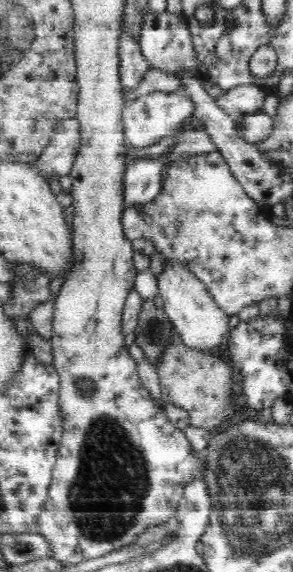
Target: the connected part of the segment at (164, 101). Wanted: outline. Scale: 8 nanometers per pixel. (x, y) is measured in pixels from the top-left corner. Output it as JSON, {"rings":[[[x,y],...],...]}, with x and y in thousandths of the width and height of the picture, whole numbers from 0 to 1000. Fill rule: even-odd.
{"rings":[[[519,159],[437,178],[416,192],[423,241],[430,252],[457,259],[498,259],[539,252],[560,238],[590,234],[614,217],[662,201],[662,177],[628,161],[556,163]]]}

